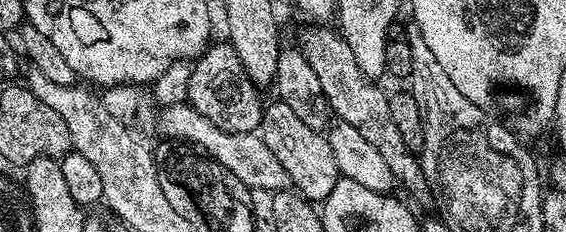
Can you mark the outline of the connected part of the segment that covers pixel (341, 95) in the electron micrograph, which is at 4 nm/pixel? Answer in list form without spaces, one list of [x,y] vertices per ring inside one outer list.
[[[310,26],[302,38],[300,51],[305,56],[316,77],[320,80],[320,88],[329,111],[338,115],[341,123],[360,130],[360,135],[384,157],[384,163],[389,166],[395,181],[402,184],[418,200],[431,199],[430,184],[424,178],[421,159],[404,146],[404,138],[400,138],[400,130],[392,119],[390,96],[377,88],[375,81],[360,70],[356,62],[356,54],[352,54],[352,46],[342,36],[341,31],[330,26]]]

